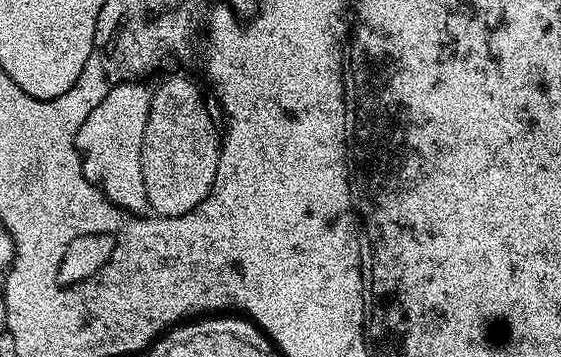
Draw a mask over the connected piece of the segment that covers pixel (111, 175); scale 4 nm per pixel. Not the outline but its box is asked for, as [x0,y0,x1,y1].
[78,82,149,188]

